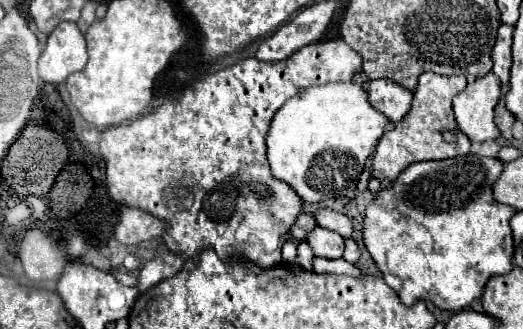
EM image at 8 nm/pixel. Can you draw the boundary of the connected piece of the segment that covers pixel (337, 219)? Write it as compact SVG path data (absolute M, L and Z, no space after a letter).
M318 209L314 213L314 219L316 219L316 225L340 233L344 239L352 235L352 221L342 213L336 213L332 209Z

